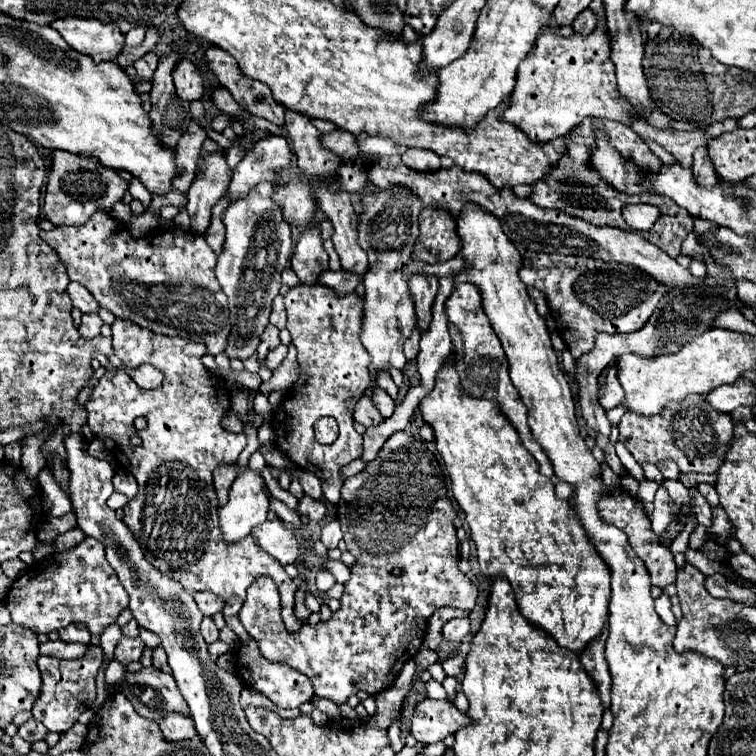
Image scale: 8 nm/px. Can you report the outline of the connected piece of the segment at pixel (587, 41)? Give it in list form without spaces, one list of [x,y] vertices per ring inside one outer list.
[[[599,19],[595,31],[587,37],[573,33],[571,37],[563,37],[557,33],[541,33],[529,51],[527,59],[519,65],[517,71],[517,85],[511,95],[511,107],[503,113],[503,119],[513,121],[519,129],[523,129],[533,141],[551,141],[555,137],[565,135],[573,127],[577,127],[585,117],[605,117],[619,121],[631,127],[631,117],[647,121],[655,129],[677,129],[677,131],[693,131],[693,123],[683,123],[667,117],[661,111],[651,111],[649,115],[641,115],[625,97],[619,95],[615,85],[615,67],[611,63],[611,41],[609,41],[609,27],[605,19]]]

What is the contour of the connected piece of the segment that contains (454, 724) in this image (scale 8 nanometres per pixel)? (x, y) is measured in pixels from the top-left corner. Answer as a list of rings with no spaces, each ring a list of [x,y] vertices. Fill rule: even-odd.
[[[423,699],[413,713],[411,735],[423,743],[437,743],[469,723],[471,719],[453,703]]]

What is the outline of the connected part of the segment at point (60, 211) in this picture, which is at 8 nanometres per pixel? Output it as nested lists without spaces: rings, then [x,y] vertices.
[[[53,151],[43,213],[53,225],[83,225],[95,211],[111,211],[125,191],[127,183],[115,171],[99,167],[95,159],[71,155],[69,151]]]

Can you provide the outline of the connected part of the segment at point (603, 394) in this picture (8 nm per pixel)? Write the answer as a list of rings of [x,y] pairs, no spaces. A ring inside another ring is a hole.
[[[617,359],[611,361],[611,365],[605,369],[605,383],[599,387],[599,405],[609,411],[623,403],[623,387],[617,379]]]

